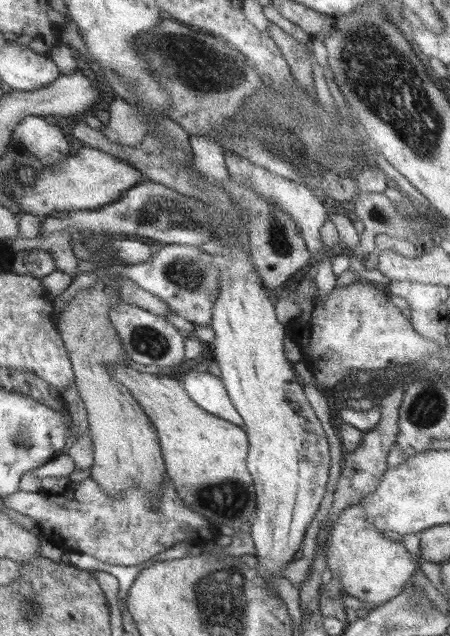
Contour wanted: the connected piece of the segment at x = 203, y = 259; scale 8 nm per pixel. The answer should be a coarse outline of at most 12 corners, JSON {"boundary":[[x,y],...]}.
{"boundary":[[165,244],[108,268],[195,325],[214,321],[222,258]]}

